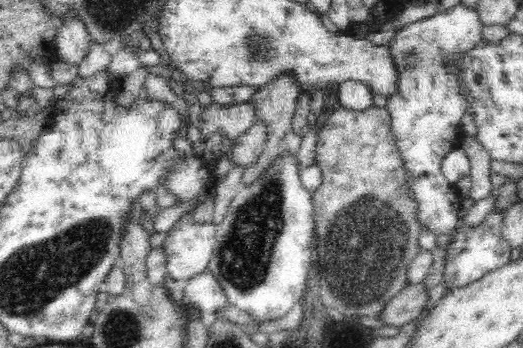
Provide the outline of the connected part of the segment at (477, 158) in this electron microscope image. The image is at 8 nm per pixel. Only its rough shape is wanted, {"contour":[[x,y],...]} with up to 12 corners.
{"contour":[[463,136],[462,148],[470,159],[468,198],[489,195],[493,160],[476,136]]}

